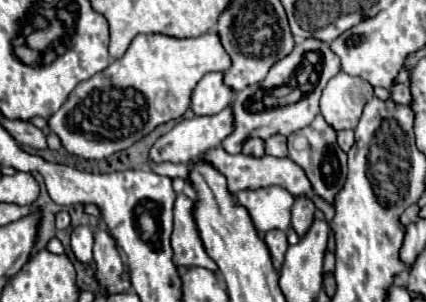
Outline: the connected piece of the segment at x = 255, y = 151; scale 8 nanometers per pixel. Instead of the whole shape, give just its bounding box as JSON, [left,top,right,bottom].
[242,139,264,157]

